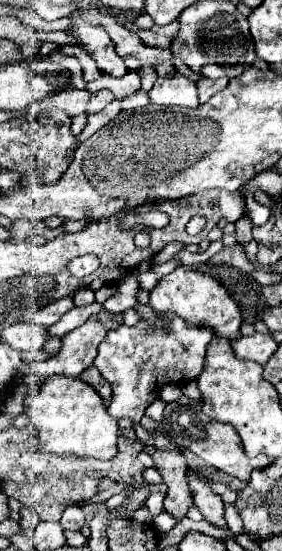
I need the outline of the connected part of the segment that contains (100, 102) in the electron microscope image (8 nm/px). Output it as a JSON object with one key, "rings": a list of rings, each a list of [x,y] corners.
{"rings":[[[101,90],[101,92],[95,92],[93,96],[91,96],[91,100],[89,100],[89,104],[87,104],[87,112],[89,114],[95,114],[97,110],[101,110],[101,108],[105,108],[109,102],[113,100],[113,92],[109,92],[109,90]]]}

